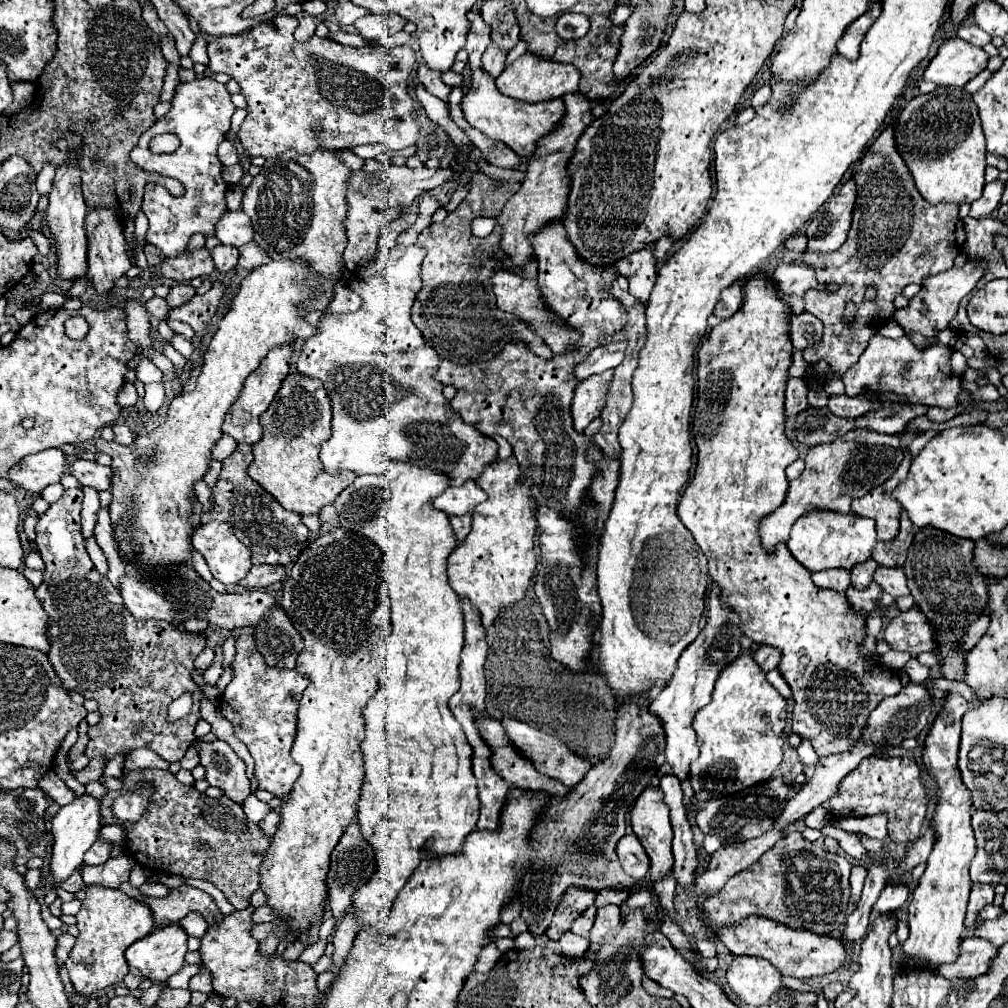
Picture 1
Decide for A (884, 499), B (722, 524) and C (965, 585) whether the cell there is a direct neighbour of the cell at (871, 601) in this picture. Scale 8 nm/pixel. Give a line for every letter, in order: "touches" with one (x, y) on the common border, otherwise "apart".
A: apart
B: touches (851, 607)
C: apart

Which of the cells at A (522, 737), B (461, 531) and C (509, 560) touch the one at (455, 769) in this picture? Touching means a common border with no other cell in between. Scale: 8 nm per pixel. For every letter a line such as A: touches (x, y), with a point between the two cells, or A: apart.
A: apart
B: touches (453, 529)
C: touches (446, 573)

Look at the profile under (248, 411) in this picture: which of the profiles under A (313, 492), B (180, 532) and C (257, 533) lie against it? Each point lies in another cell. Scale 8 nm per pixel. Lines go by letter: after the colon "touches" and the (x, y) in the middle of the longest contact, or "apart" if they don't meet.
A: touches (267, 408)
B: touches (245, 379)
C: touches (245, 443)

